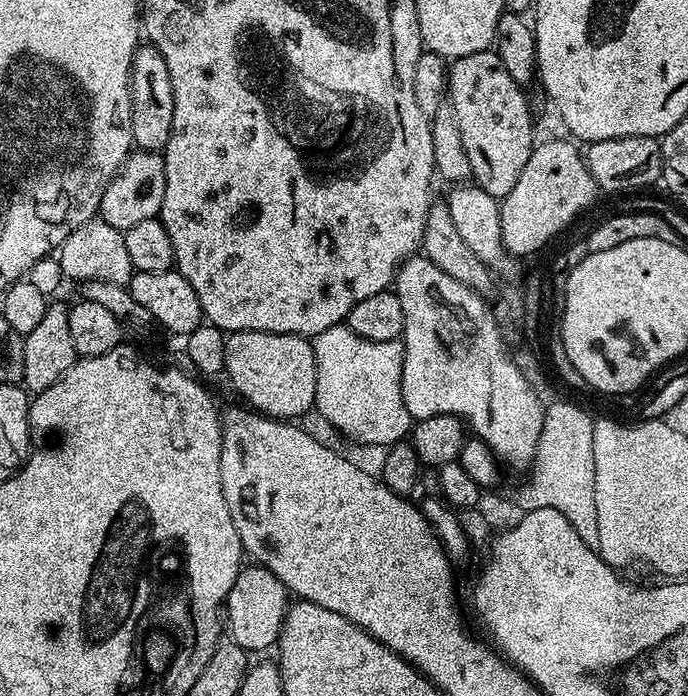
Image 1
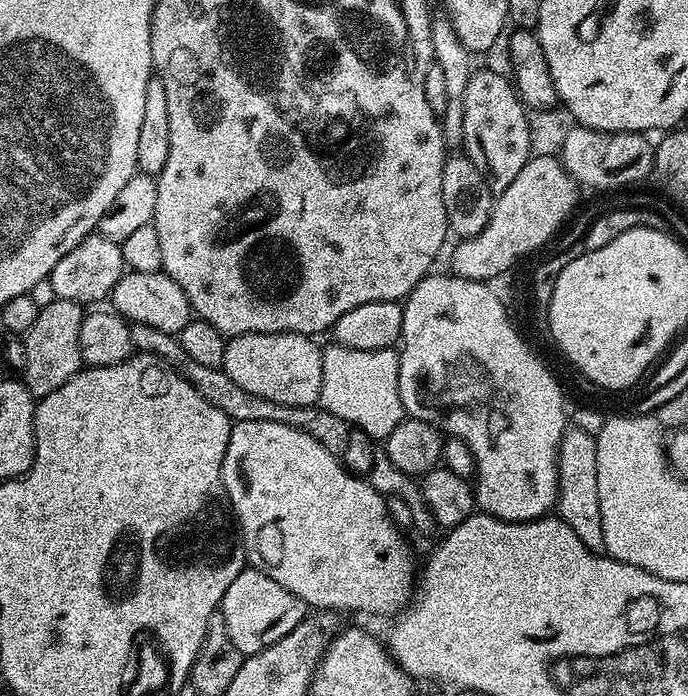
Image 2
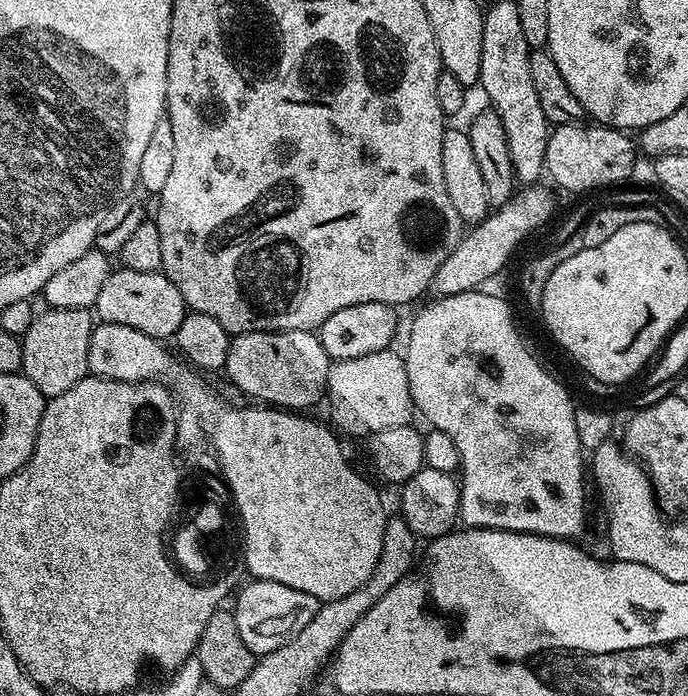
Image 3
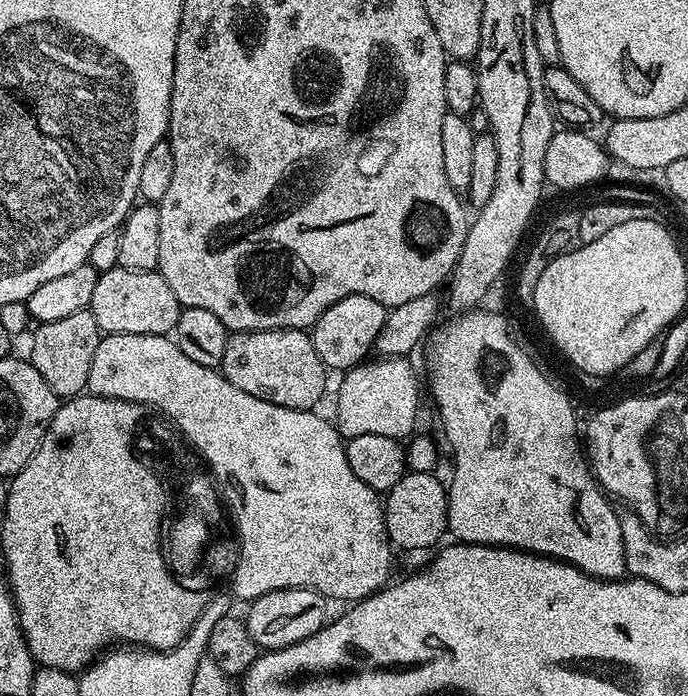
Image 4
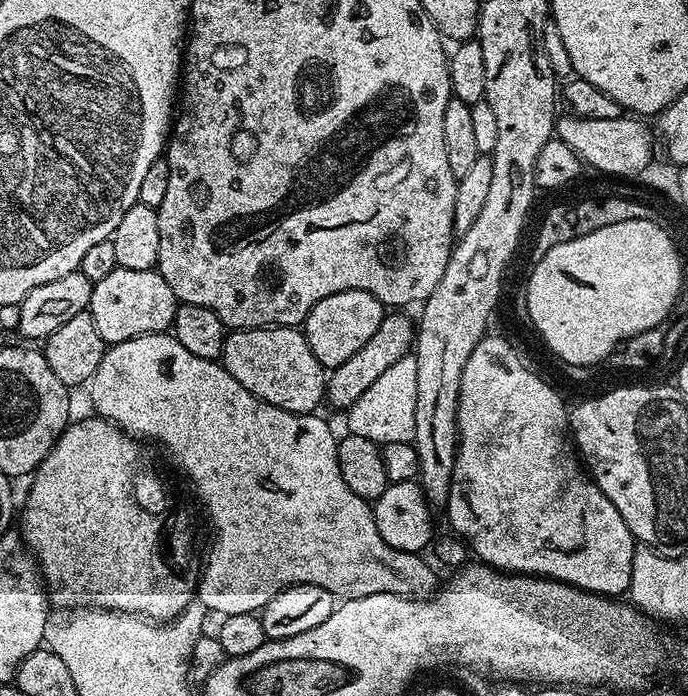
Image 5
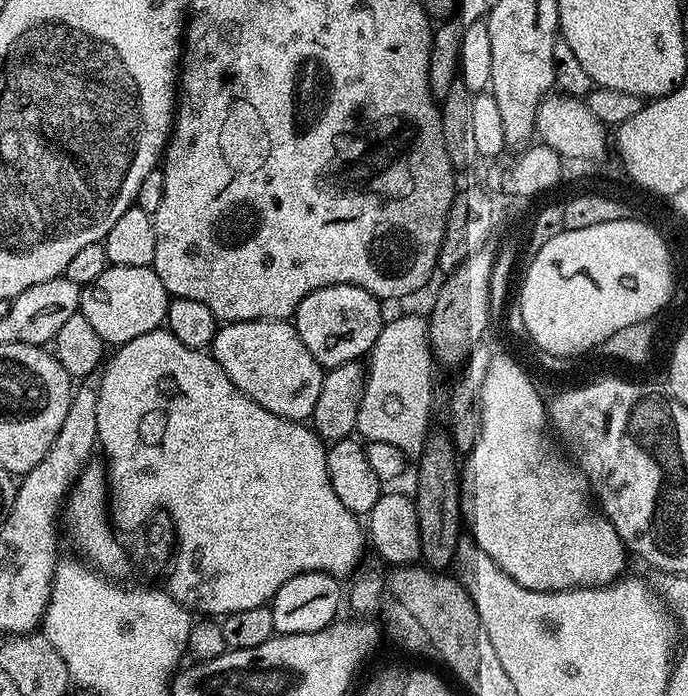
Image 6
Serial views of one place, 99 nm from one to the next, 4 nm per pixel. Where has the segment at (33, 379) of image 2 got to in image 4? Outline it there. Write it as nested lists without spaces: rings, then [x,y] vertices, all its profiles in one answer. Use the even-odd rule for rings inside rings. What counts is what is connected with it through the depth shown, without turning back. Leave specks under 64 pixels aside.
[[[91,310],[75,312],[66,318],[58,318],[58,322],[40,324],[31,333],[30,362],[34,370],[38,370],[42,378],[46,378],[46,386],[50,386],[50,390],[54,390],[56,396],[71,398],[81,395],[87,389],[90,366],[94,362],[94,350],[98,350],[101,335],[98,322]]]

